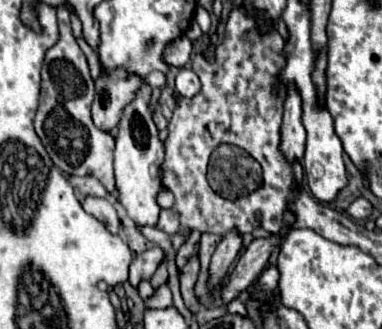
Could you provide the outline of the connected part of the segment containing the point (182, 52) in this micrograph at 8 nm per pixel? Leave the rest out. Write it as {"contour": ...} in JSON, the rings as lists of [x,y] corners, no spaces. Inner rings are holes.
{"contour":[[[187,36],[175,38],[167,48],[165,48],[165,60],[171,66],[183,68],[191,58],[191,40]]]}

